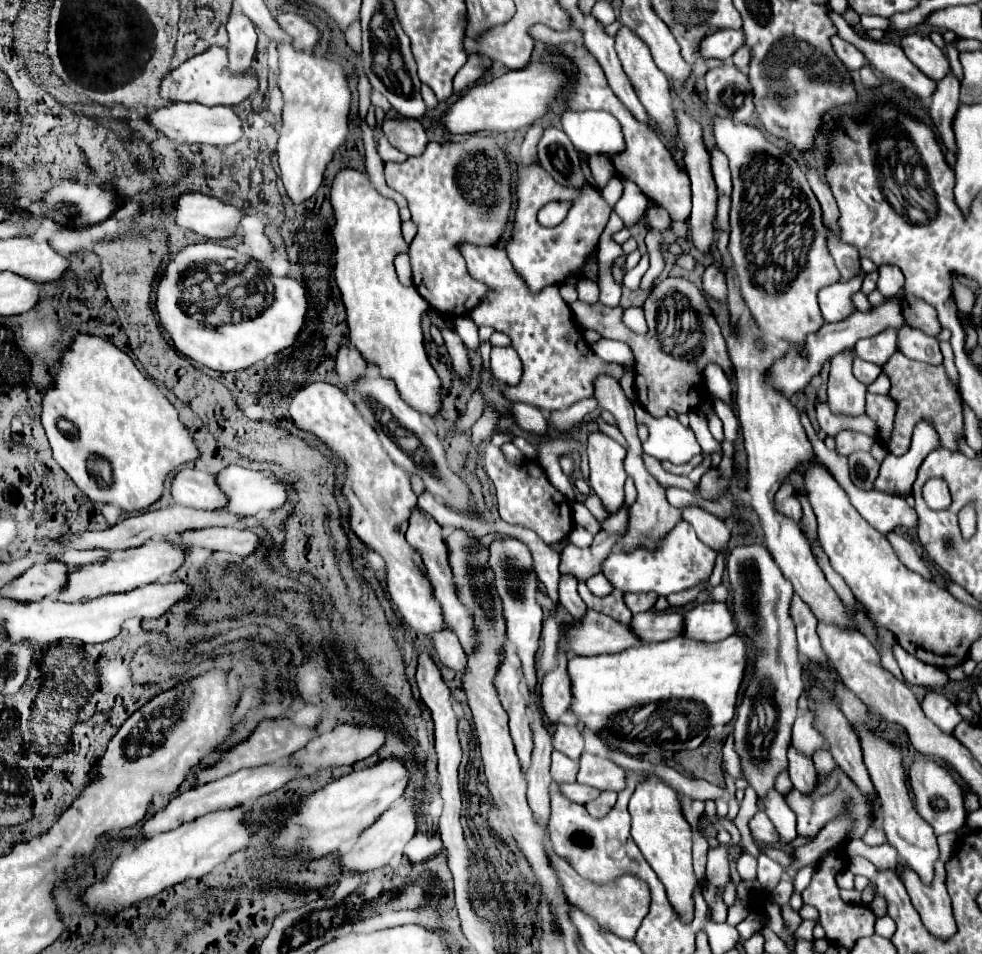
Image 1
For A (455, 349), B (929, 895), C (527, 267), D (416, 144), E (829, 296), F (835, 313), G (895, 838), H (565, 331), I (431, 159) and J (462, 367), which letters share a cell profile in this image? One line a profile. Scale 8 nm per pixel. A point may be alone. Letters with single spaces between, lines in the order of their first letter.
A J
B
C
D
E F
G
H
I

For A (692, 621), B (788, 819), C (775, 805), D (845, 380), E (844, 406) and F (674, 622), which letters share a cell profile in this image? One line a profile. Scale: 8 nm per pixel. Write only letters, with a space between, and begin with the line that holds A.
A
B C
D E
F

